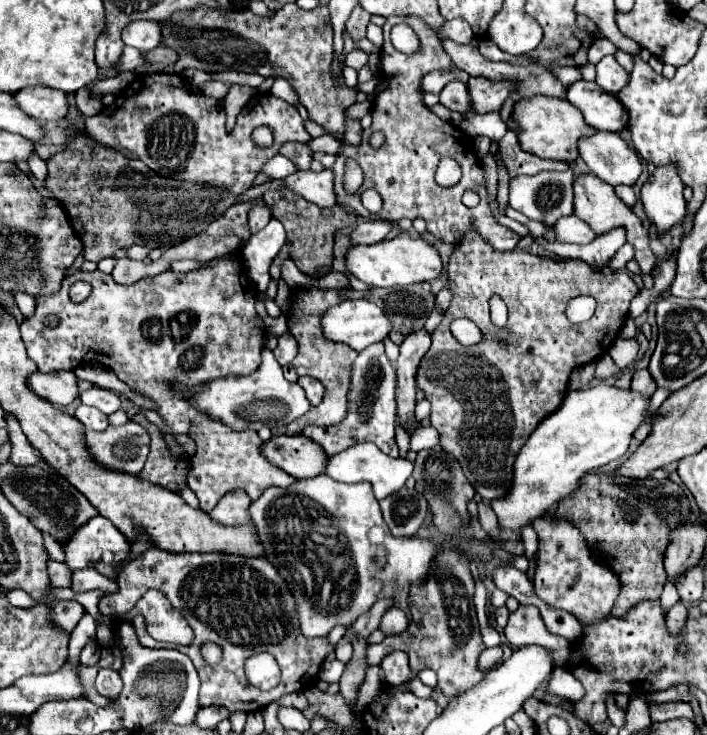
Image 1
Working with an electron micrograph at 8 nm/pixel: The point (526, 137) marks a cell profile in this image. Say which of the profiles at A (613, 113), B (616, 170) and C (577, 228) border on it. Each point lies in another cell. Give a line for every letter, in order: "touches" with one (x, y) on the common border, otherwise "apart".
A: touches (581, 113)
B: touches (582, 137)
C: apart

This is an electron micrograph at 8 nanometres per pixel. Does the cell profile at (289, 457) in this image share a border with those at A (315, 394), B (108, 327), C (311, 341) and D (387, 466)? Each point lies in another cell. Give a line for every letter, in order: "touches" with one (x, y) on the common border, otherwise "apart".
A: apart
B: touches (275, 465)
C: touches (285, 435)
D: touches (324, 464)

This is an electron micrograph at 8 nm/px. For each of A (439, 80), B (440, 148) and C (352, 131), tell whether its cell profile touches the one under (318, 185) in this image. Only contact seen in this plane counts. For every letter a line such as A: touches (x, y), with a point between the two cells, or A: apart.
A: apart
B: touches (333, 187)
C: apart

